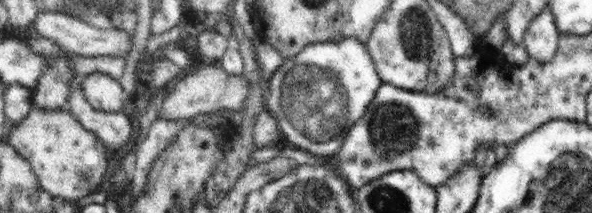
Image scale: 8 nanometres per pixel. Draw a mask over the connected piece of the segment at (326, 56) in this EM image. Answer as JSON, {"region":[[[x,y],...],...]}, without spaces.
{"region":[[[353,39],[330,44],[310,44],[296,57],[278,61],[268,73],[269,77],[264,87],[264,110],[276,117],[284,140],[290,140],[292,146],[296,146],[296,150],[327,158],[339,152],[344,144],[345,133],[357,120],[364,117],[376,96],[377,88],[382,84],[365,44]]]}

